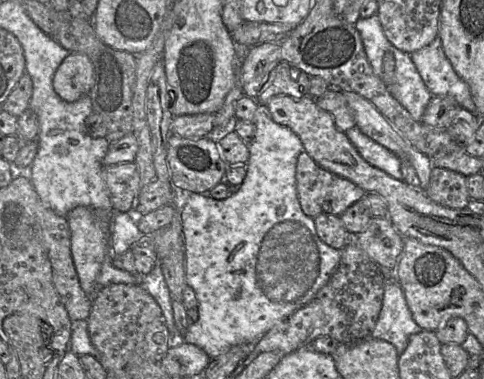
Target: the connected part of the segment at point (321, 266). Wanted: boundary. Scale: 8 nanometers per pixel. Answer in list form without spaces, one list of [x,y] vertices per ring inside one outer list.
[[[264,105],[258,106],[252,122],[255,125],[256,134],[252,143],[249,145],[249,160],[246,164],[246,177],[238,191],[223,200],[216,200],[209,196],[209,194],[191,193],[183,200],[183,206],[179,211],[185,244],[186,282],[187,285],[195,291],[198,299],[197,309],[199,312],[198,320],[191,324],[183,335],[181,335],[175,326],[172,310],[172,296],[165,282],[160,263],[157,262],[150,273],[141,277],[141,284],[152,295],[162,309],[164,322],[172,336],[172,344],[176,342],[194,344],[203,349],[211,359],[219,357],[235,345],[256,343],[276,324],[285,320],[295,311],[310,303],[317,293],[328,283],[332,274],[336,270],[341,257],[341,250],[328,246],[319,238],[316,232],[314,219],[307,216],[300,206],[296,184],[297,160],[300,153],[304,151],[300,138],[291,129],[273,121]]]

